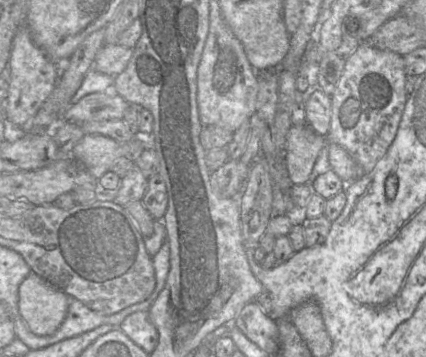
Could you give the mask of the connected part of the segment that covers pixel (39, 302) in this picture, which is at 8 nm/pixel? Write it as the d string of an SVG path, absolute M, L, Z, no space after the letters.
M34 272L19 286L19 313L38 336L54 334L65 319L68 306L69 296Z

